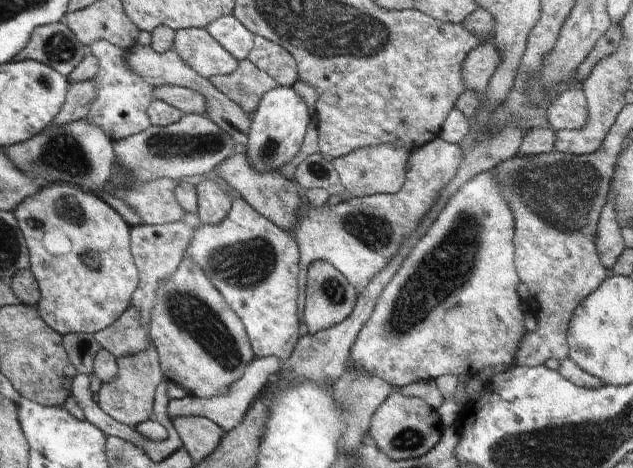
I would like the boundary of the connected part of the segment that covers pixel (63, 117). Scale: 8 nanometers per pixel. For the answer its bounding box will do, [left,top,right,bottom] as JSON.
[51,80,97,126]

